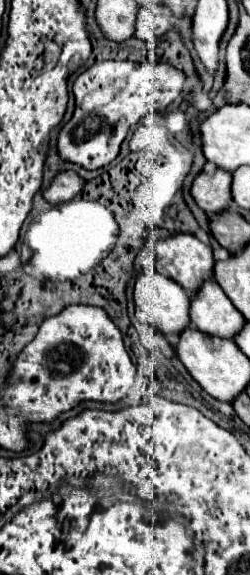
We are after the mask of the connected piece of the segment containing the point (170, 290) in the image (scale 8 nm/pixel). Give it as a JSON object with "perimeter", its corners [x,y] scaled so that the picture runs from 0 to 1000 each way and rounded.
{"perimeter":[[[596,461],[588,468],[572,468],[532,496],[532,523],[540,523],[540,551],[620,572],[636,572],[644,579],[692,579],[716,583],[748,565],[756,565],[756,513],[748,506],[692,489],[684,482],[668,482],[660,475],[628,471],[620,461]]]}

